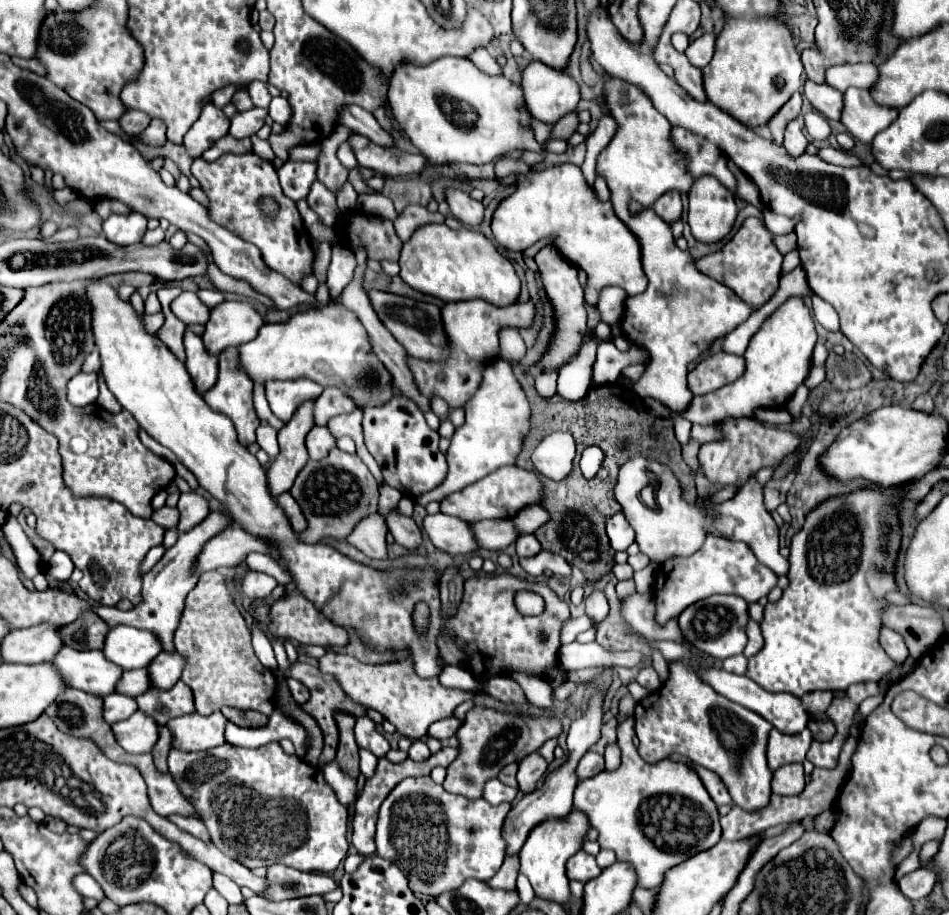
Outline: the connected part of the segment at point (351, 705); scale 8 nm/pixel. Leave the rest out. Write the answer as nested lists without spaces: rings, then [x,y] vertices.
[[[294,662],[294,664],[290,664],[290,670],[286,672],[286,676],[292,676],[292,678],[296,678],[296,680],[300,680],[302,684],[308,686],[308,690],[310,690],[310,694],[312,694],[312,700],[308,700],[308,702],[302,704],[300,708],[302,708],[304,712],[308,712],[308,714],[318,722],[318,726],[320,726],[320,730],[322,730],[322,734],[324,734],[324,752],[322,752],[322,756],[320,756],[320,764],[334,760],[334,756],[336,756],[336,746],[338,746],[338,728],[336,728],[336,722],[334,722],[334,712],[336,712],[336,710],[342,710],[342,712],[348,712],[348,714],[354,714],[354,716],[364,716],[364,714],[366,714],[366,708],[364,708],[362,704],[354,702],[354,700],[342,690],[342,686],[338,684],[338,680],[336,680],[334,676],[320,672],[318,668],[312,668],[310,664]]]

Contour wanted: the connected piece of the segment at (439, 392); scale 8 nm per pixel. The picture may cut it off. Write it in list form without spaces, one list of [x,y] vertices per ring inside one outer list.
[[[466,300],[466,302],[448,302],[442,308],[444,328],[452,348],[452,360],[434,364],[418,358],[410,358],[410,370],[414,372],[416,384],[424,396],[442,396],[450,408],[464,406],[470,396],[478,390],[478,380],[482,376],[482,360],[494,360],[500,350],[498,330],[502,326],[524,328],[530,326],[534,318],[534,304],[510,304],[510,306],[494,306],[486,300]]]

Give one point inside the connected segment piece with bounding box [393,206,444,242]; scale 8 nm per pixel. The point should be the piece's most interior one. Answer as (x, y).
(410, 218)

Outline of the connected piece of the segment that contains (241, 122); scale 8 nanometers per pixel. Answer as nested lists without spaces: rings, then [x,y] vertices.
[[[252,108],[246,112],[236,112],[230,118],[230,136],[232,138],[250,138],[254,136],[262,126],[264,126],[264,118],[268,116],[268,110],[262,108]]]

